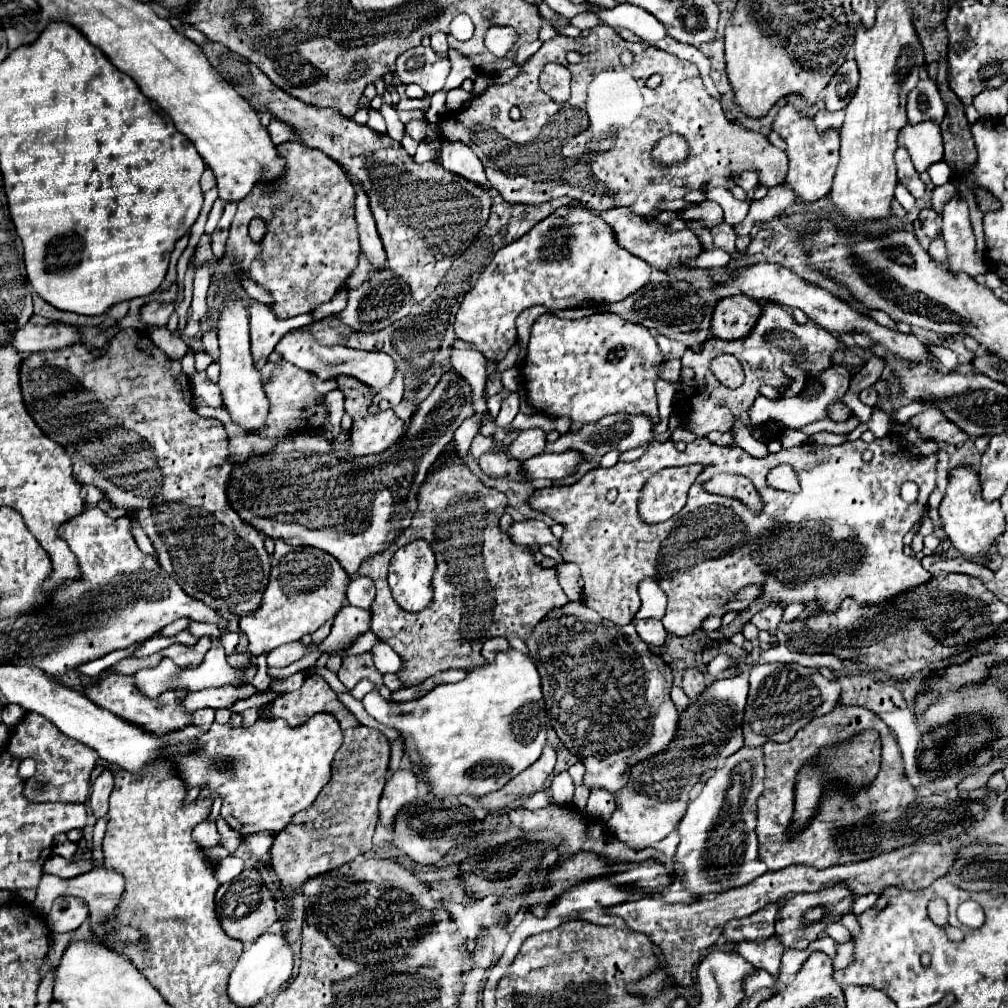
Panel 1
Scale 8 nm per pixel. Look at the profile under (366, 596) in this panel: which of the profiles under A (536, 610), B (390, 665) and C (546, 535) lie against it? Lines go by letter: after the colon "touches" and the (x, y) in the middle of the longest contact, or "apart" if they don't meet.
A: touches (373, 585)
B: apart
C: apart

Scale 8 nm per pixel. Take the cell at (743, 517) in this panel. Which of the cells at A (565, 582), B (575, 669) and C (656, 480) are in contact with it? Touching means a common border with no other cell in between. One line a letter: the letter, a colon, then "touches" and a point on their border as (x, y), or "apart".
A: touches (576, 564)
B: touches (603, 617)
C: touches (642, 488)

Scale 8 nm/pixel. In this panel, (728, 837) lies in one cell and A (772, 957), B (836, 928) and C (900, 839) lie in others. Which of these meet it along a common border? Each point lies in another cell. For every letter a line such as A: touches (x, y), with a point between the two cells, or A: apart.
A: apart
B: apart
C: touches (757, 808)

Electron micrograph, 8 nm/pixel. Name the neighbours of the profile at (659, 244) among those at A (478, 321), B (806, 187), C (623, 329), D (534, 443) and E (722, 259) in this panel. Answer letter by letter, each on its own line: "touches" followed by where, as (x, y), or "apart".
A: touches (621, 246)
B: apart
C: apart
D: apart
E: touches (692, 257)

